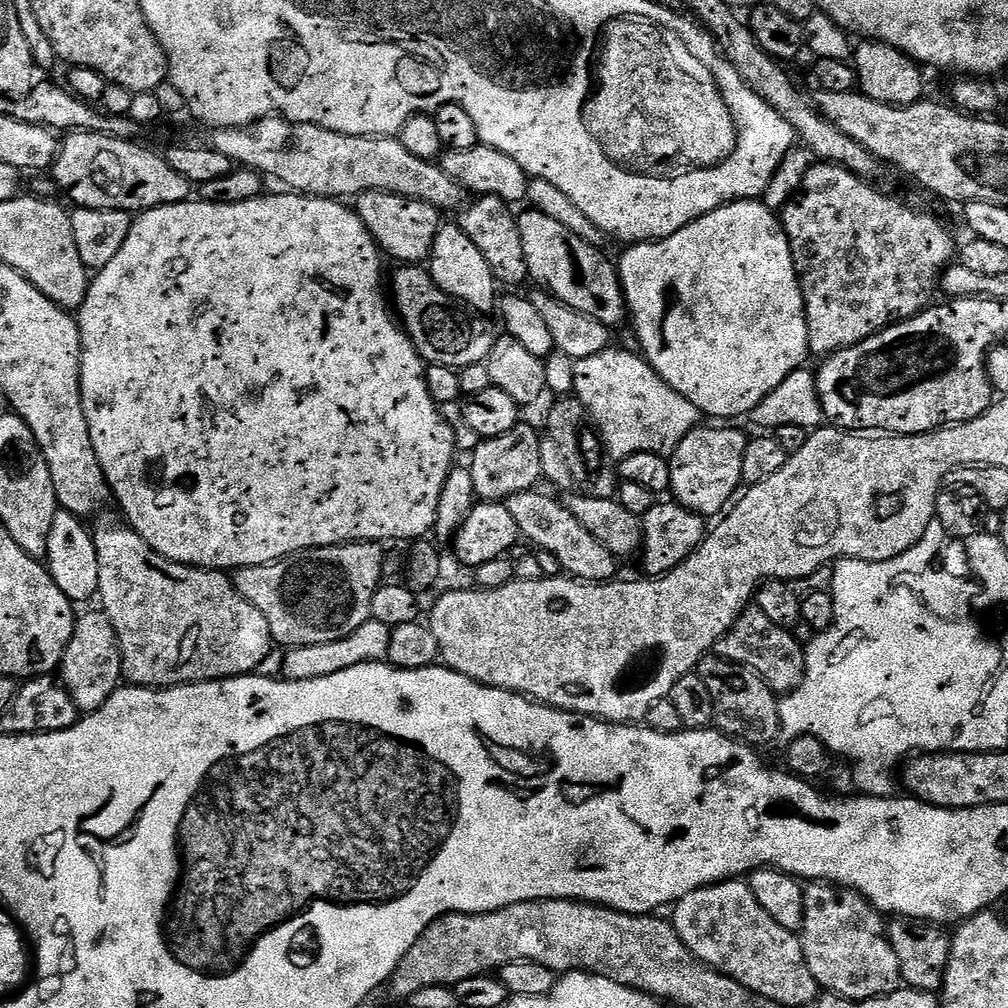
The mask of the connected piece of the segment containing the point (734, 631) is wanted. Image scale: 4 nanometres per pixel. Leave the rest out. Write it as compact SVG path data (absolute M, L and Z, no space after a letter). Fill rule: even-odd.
M749 606L734 622L732 629L716 643L714 652L730 662L754 670L772 687L773 692L787 694L796 689L804 677L804 650L805 645L799 644L789 629L774 626L762 610Z

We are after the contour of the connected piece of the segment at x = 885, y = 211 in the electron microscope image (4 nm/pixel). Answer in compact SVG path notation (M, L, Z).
M827 162L813 163L813 168L800 180L800 189L796 192L796 197L785 206L782 211L782 223L786 230L786 238L790 242L790 254L794 258L794 266L798 274L798 282L802 290L802 298L806 306L806 326L808 327L808 350L813 357L827 358L836 352L846 350L874 334L878 334L883 328L889 328L901 320L908 320L912 316L917 316L925 308L933 303L932 291L935 293L938 288L938 277L949 264L953 263L958 252L958 240L952 237L952 232L935 216L932 212L919 212L916 208L911 208L904 200L899 200L896 196L891 196L888 192L883 192L880 188L875 188L875 183L856 176L850 170L846 170L837 164Z

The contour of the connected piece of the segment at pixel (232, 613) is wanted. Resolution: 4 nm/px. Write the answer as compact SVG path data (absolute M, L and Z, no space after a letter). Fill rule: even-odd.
M104 520L97 526L96 532L91 533L92 541L98 554L98 600L101 600L102 611L108 615L110 622L116 631L116 637L120 643L120 659L122 660L123 679L129 685L137 688L173 688L179 684L201 684L207 680L228 680L231 676L247 676L255 673L256 668L274 649L274 641L270 634L270 622L266 622L262 615L242 594L236 589L233 577L220 570L209 570L207 568L194 568L190 564L179 564L162 554L158 554L142 539L127 523L111 524Z

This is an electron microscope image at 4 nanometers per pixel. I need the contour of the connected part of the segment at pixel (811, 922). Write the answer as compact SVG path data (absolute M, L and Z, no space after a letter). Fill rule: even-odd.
M808 882L804 884L804 901L806 914L798 933L802 954L806 954L806 966L810 966L810 974L814 974L816 983L825 993L855 1002L888 996L901 987L898 957L886 935L885 917L876 911L865 896L853 888L842 888L838 884Z

